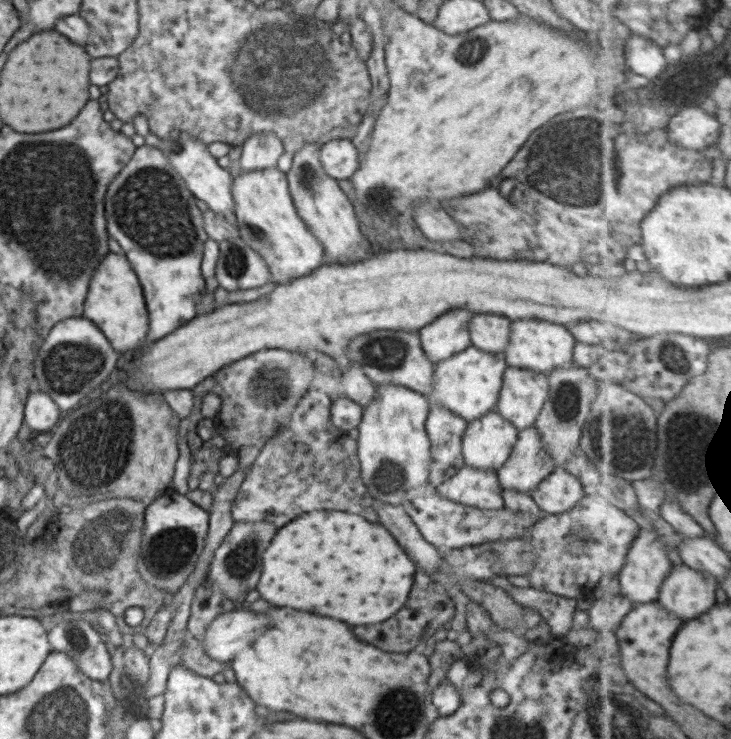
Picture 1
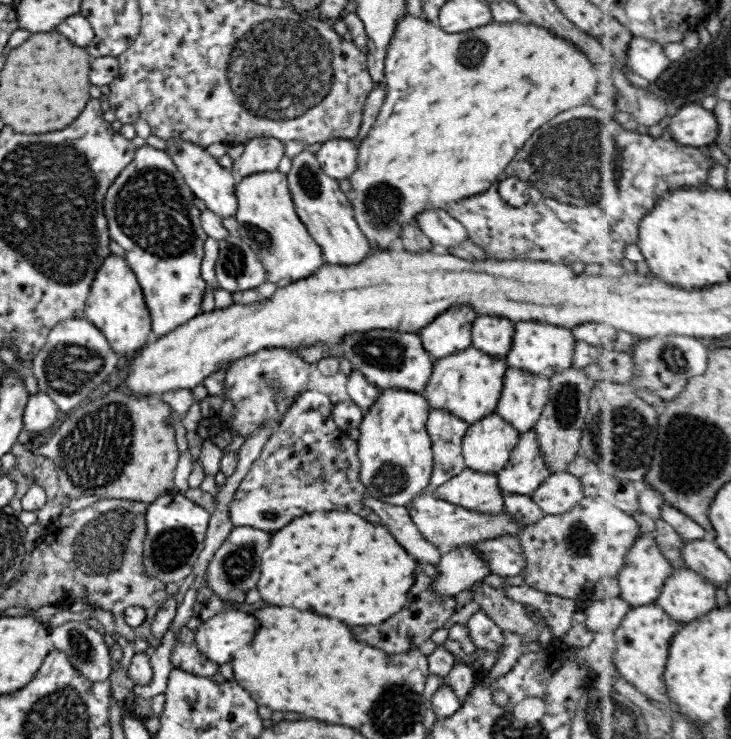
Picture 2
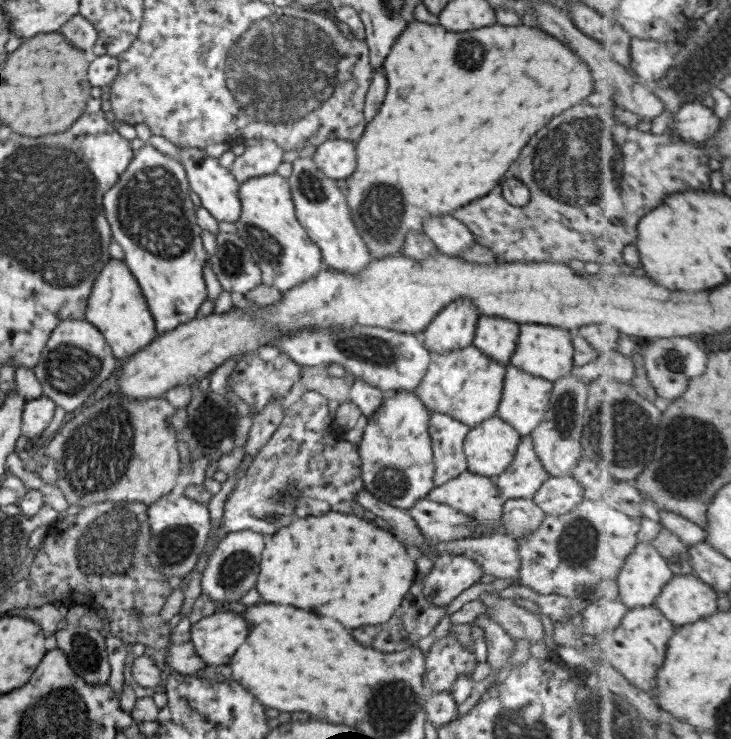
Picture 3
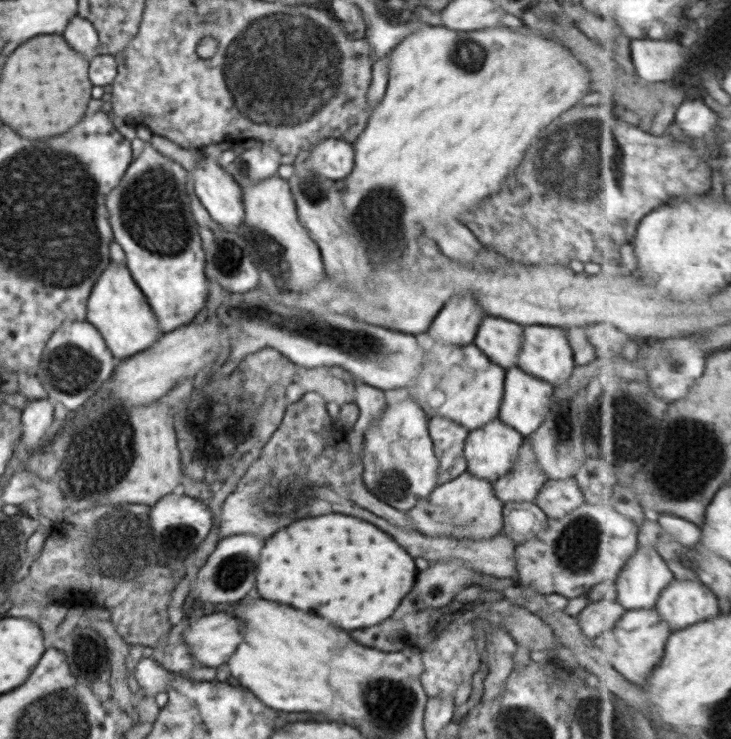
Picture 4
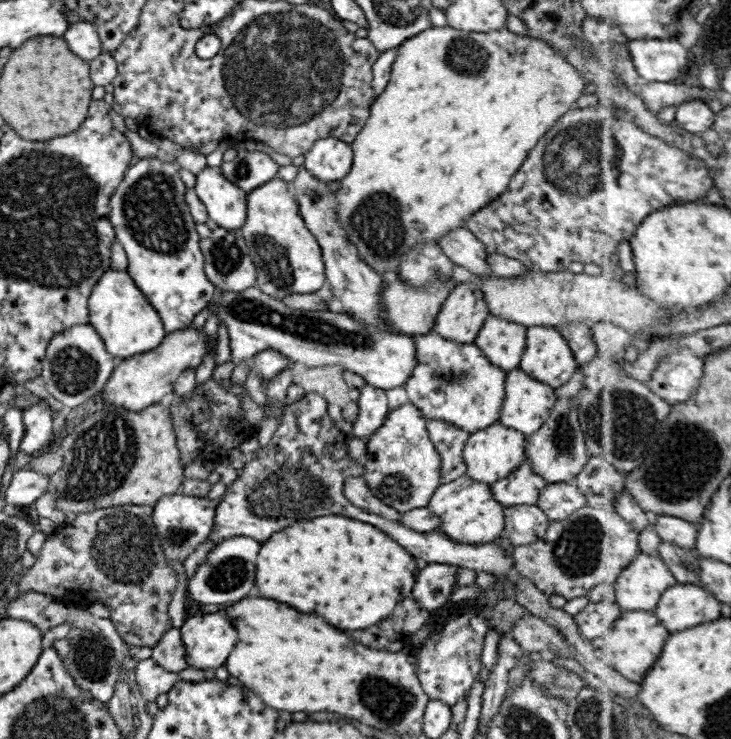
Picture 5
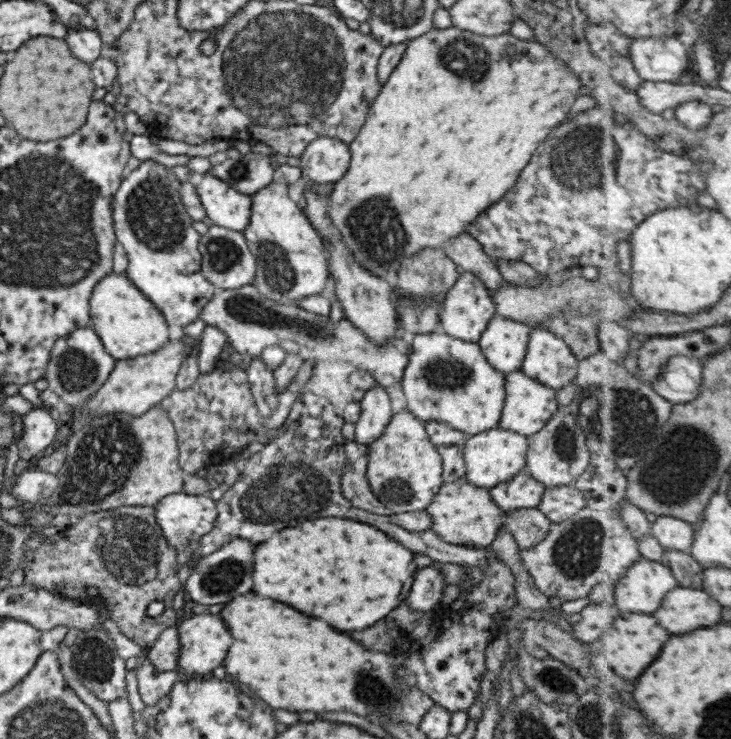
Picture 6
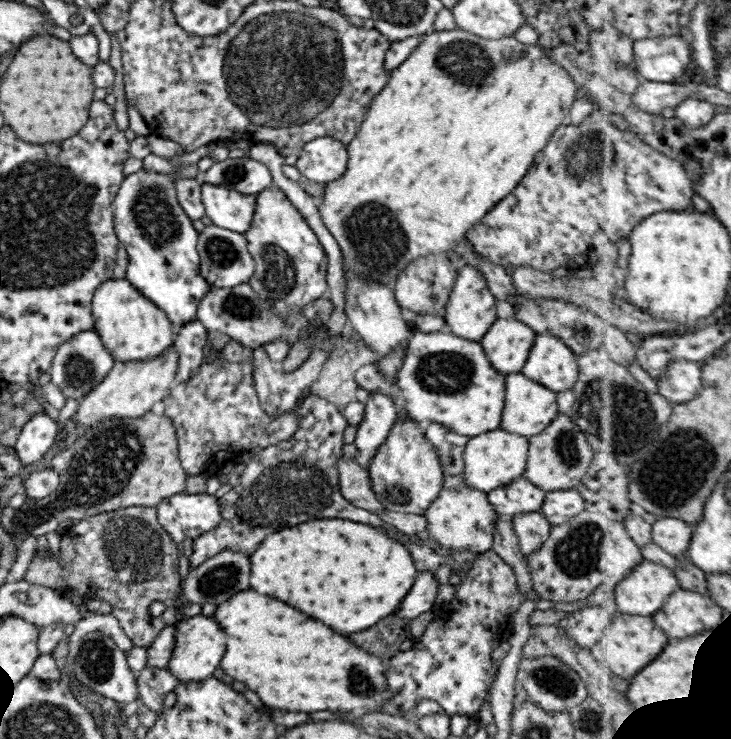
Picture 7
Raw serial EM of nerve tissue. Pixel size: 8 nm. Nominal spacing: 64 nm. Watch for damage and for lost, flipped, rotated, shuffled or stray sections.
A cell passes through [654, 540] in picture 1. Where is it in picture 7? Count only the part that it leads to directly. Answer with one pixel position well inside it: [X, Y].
[648, 589]

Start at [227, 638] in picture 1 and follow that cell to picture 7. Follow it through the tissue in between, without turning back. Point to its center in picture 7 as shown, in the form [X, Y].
[199, 648]

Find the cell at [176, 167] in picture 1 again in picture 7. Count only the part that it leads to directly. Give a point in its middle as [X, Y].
[228, 210]

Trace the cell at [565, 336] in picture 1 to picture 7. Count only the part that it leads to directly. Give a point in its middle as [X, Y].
[550, 364]

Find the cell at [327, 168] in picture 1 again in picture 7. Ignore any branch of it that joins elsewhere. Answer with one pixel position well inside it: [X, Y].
[323, 160]

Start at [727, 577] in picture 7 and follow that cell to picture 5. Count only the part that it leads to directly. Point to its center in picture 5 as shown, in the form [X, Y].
[730, 585]

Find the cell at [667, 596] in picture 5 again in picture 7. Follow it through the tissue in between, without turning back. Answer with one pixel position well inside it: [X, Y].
[687, 613]

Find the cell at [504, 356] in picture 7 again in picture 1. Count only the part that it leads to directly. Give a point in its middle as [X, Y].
[488, 333]

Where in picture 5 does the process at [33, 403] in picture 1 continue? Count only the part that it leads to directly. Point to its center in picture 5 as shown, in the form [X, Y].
[37, 420]

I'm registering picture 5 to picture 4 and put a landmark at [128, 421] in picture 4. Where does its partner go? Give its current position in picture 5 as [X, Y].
[128, 421]

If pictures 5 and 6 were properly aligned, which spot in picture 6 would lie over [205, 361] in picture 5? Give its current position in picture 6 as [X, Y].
[205, 361]

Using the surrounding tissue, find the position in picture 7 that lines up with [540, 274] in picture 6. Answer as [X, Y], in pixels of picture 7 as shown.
[540, 274]

